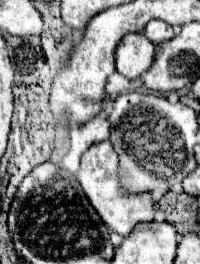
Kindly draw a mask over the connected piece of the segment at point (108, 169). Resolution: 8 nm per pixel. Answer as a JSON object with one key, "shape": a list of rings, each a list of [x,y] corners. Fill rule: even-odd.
{"shape":[[[102,141],[92,145],[84,155],[82,155],[82,163],[78,169],[78,181],[86,193],[86,197],[90,199],[92,207],[98,211],[98,215],[102,217],[102,221],[118,235],[126,237],[130,235],[130,231],[144,221],[154,221],[154,203],[150,199],[148,193],[138,193],[138,195],[130,195],[126,193],[120,183],[118,183],[118,155],[112,147],[110,141]]]}

